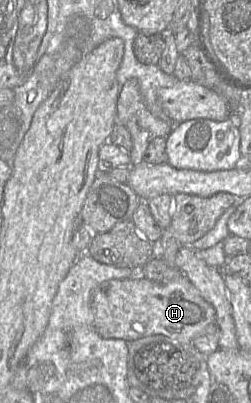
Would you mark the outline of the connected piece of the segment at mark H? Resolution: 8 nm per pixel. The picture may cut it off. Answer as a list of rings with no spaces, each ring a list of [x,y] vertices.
[[[181,274],[168,283],[159,283],[135,275],[128,279],[112,279],[100,284],[93,292],[91,307],[94,315],[94,327],[105,339],[123,339],[133,341],[151,335],[163,335],[181,346],[192,347],[193,339],[209,324],[215,322],[214,307],[208,303],[190,280]]]

